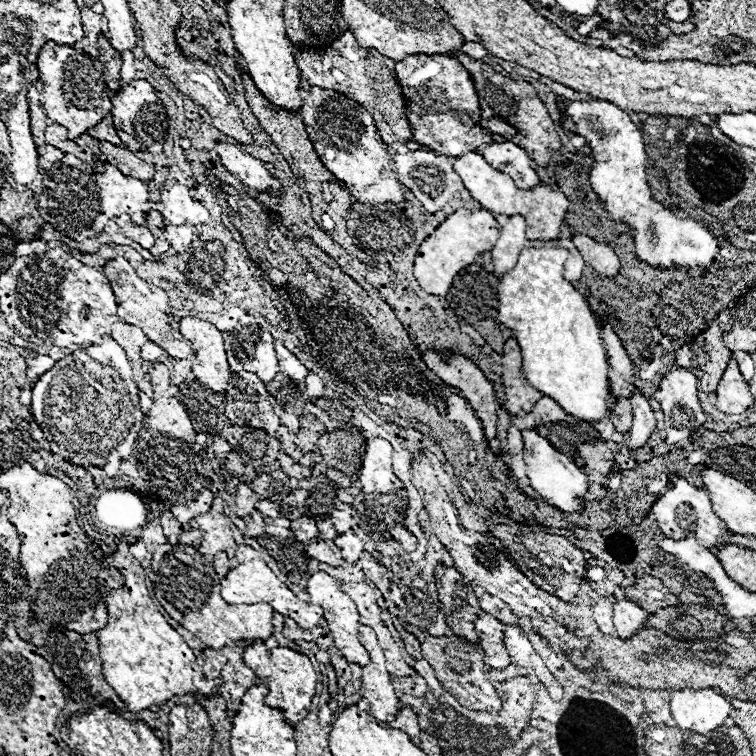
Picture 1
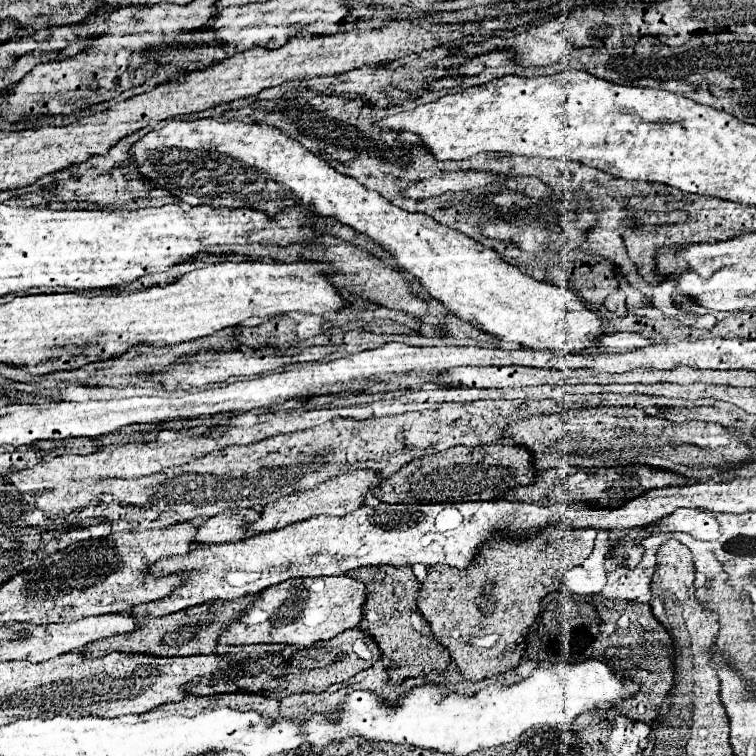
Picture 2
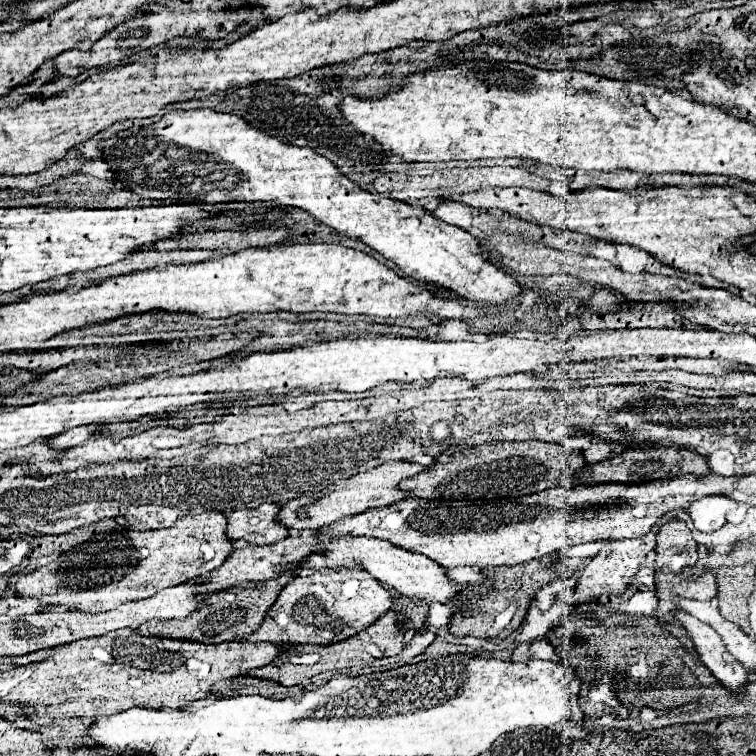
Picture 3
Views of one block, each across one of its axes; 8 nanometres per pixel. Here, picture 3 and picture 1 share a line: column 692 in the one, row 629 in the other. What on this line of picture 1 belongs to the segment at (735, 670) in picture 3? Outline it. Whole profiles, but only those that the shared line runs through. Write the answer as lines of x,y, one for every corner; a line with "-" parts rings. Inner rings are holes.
622,598
616,600
614,604
614,626
616,626
616,634
620,638
632,638
638,630
644,628
644,622
648,620
648,612
642,610
638,604

